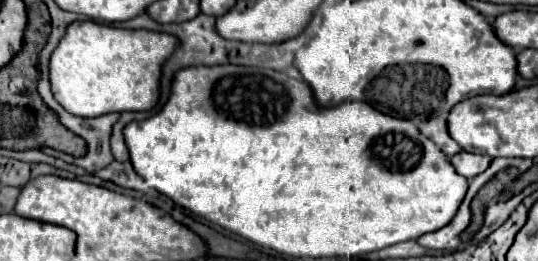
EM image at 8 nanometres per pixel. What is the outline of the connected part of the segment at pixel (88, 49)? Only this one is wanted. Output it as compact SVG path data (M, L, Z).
M91 20L67 26L65 38L49 58L49 82L53 98L73 116L95 118L109 112L145 112L157 104L159 76L165 58L177 40L149 30L123 30Z

